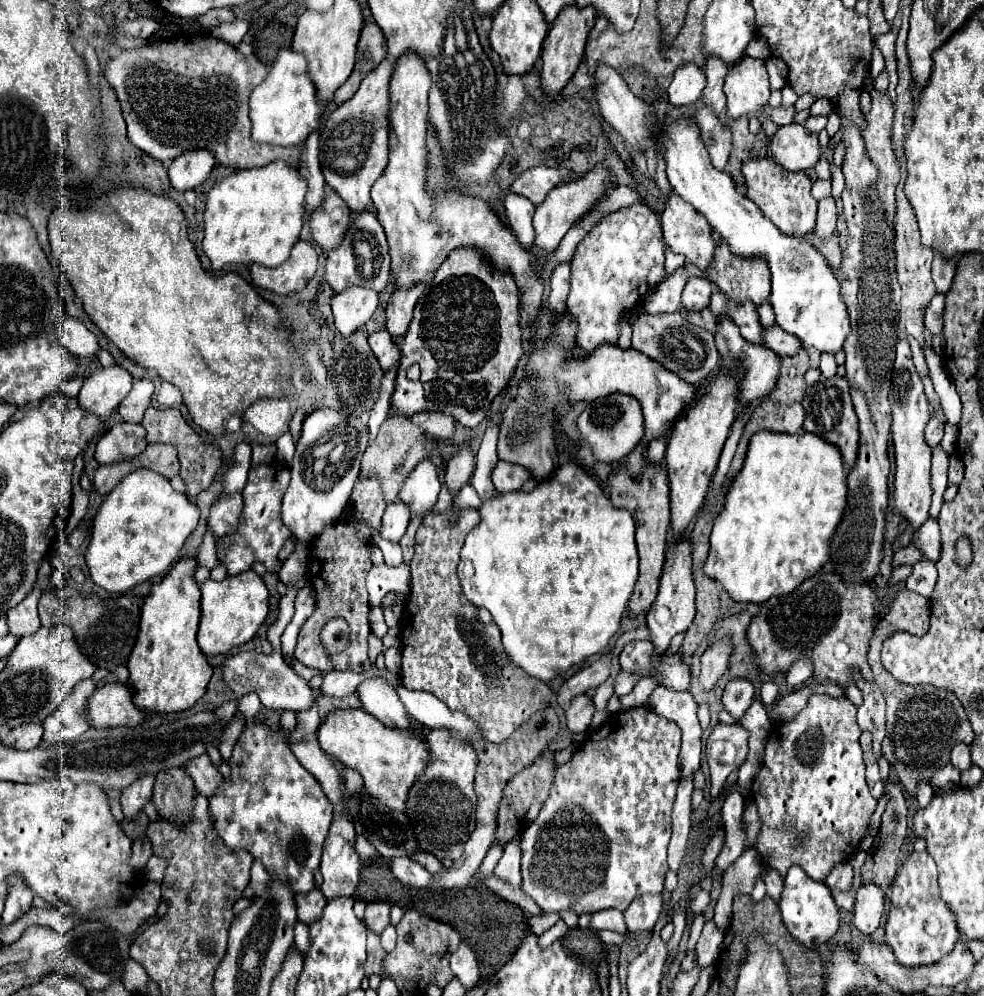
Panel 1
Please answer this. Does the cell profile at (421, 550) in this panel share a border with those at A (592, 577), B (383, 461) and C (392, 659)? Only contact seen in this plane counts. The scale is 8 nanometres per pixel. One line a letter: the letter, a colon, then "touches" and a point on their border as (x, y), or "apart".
A: touches (458, 562)
B: apart
C: touches (401, 660)

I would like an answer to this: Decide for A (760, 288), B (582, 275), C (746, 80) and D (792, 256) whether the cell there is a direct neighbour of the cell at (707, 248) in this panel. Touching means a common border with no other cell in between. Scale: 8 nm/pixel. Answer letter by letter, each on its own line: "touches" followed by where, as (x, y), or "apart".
A: touches (711, 259)
B: touches (661, 229)
C: apart
D: touches (698, 212)

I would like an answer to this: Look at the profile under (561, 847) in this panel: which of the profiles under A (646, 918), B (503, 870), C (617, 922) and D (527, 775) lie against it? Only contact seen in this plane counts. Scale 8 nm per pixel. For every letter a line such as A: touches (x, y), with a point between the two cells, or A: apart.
A: touches (639, 897)
B: touches (521, 861)
C: touches (607, 909)
D: touches (543, 803)

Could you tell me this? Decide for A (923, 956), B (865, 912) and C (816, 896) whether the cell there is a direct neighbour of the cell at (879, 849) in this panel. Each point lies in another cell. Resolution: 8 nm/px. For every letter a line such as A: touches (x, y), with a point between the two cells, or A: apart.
A: touches (893, 879)
B: touches (876, 885)
C: apart

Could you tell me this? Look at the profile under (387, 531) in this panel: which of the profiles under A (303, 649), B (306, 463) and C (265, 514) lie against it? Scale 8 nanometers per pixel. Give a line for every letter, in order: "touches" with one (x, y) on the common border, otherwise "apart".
A: touches (381, 517)
B: apart
C: apart

